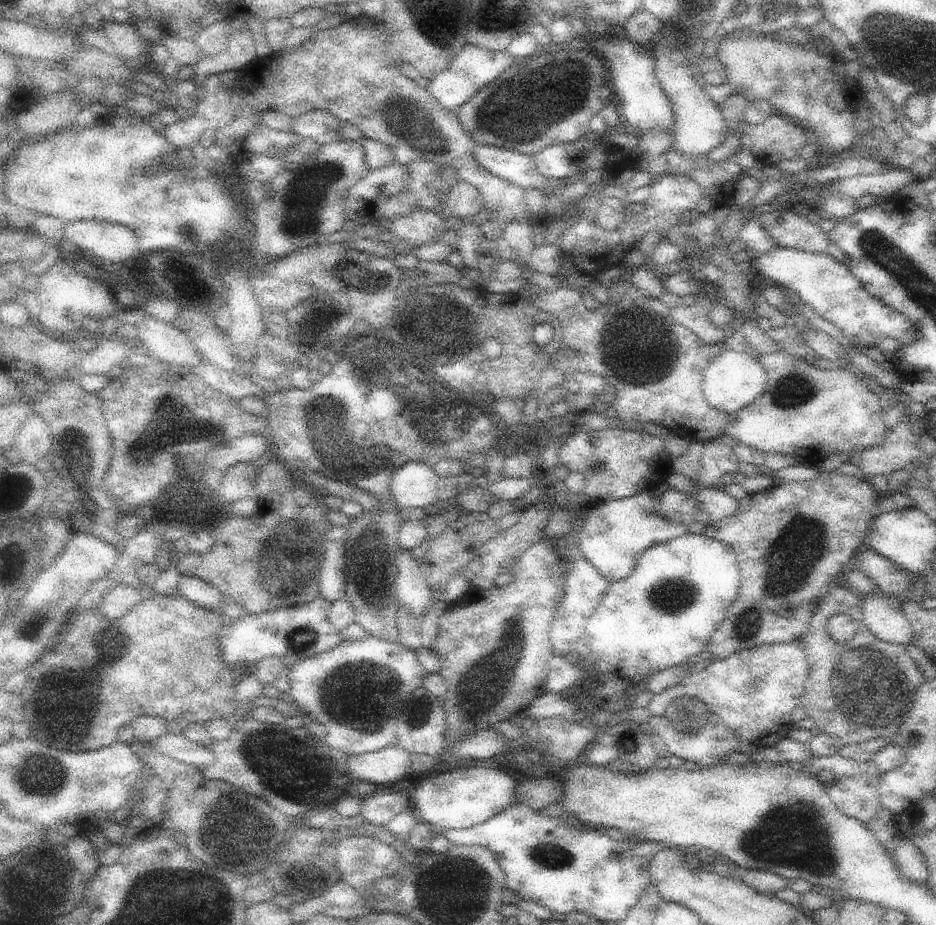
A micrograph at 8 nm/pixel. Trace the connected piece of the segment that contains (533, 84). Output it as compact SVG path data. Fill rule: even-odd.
M564 48L556 54L542 52L526 62L518 60L503 74L468 100L457 113L458 119L475 143L500 146L532 157L548 146L568 144L586 136L592 117L615 96L608 64L592 48Z

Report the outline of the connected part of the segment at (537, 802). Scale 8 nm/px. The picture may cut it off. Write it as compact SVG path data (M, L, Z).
M542 778L542 780L522 780L516 788L516 803L526 804L533 810L541 810L558 803L562 796L562 782L558 778Z

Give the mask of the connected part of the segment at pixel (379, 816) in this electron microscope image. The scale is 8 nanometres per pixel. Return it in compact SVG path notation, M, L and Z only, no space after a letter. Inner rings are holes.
M403 788L398 792L384 792L384 794L365 796L360 815L366 822L388 825L400 812L404 812L411 805L411 796Z

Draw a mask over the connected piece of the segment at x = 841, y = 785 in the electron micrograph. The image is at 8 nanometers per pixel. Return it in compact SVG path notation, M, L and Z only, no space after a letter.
M837 753L828 758L814 758L814 762L807 768L812 775L816 775L818 771L824 769L834 772L835 775L832 783L826 784L825 788L828 796L832 798L832 802L836 804L836 807L847 816L860 820L866 828L870 828L872 834L876 836L878 842L885 848L895 843L900 835L900 829L897 825L898 820L895 819L894 814L892 814L888 808L884 808L884 806L880 804L880 800L878 800L878 784L880 784L884 773L878 770L876 762L872 760L866 761L860 758L852 760L852 758L849 758L847 755L842 757Z

